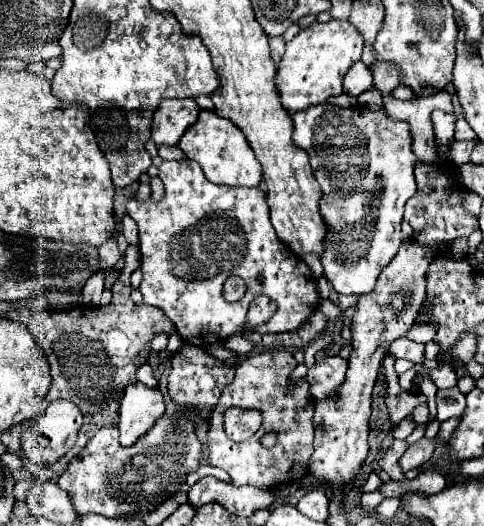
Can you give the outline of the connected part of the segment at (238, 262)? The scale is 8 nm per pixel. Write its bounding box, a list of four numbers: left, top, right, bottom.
[127,160,321,348]

